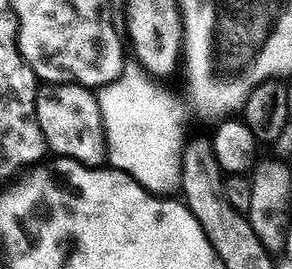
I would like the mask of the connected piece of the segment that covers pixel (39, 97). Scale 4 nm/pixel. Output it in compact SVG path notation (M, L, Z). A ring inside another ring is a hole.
M44 83L35 93L35 113L48 153L92 166L104 163L101 110L98 95L92 89L83 88L79 84Z

